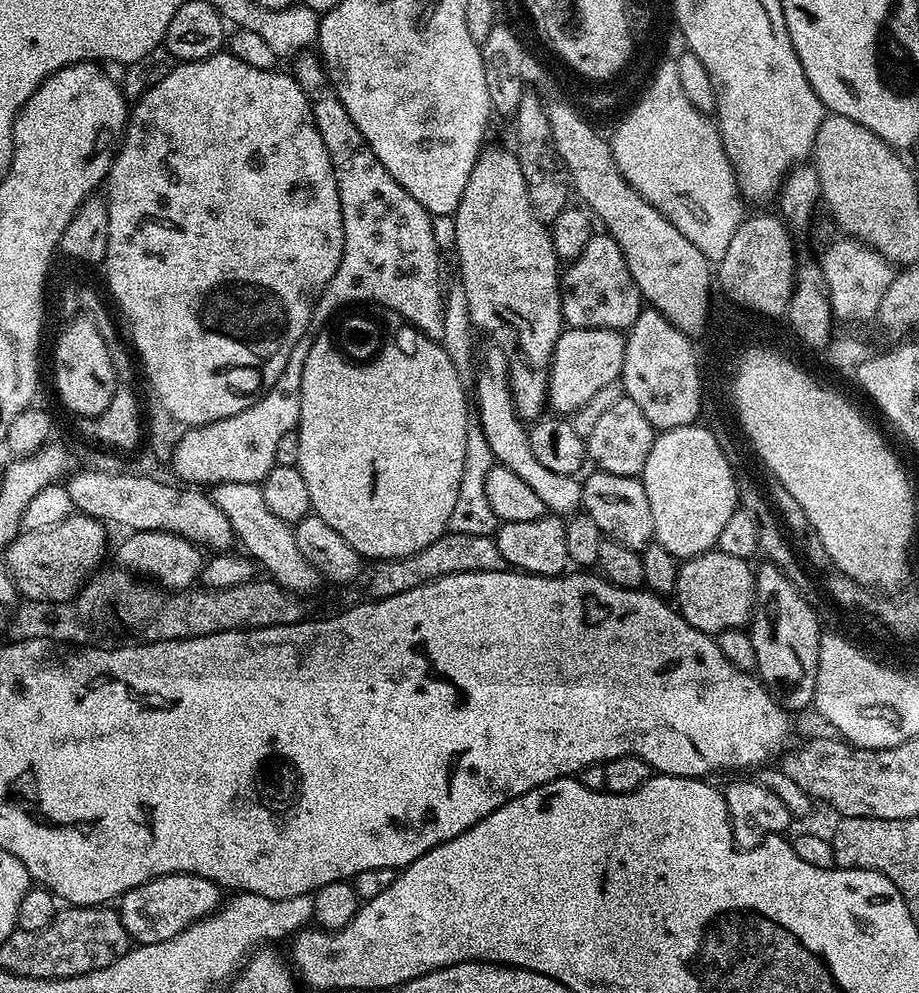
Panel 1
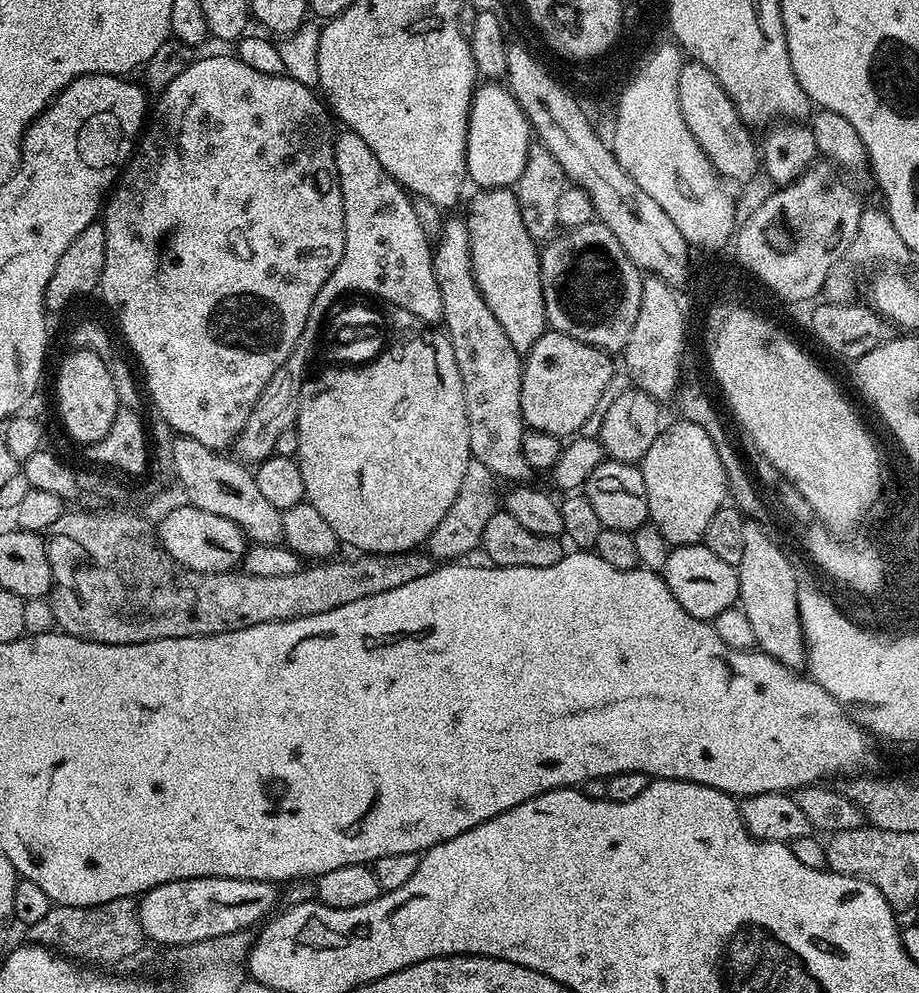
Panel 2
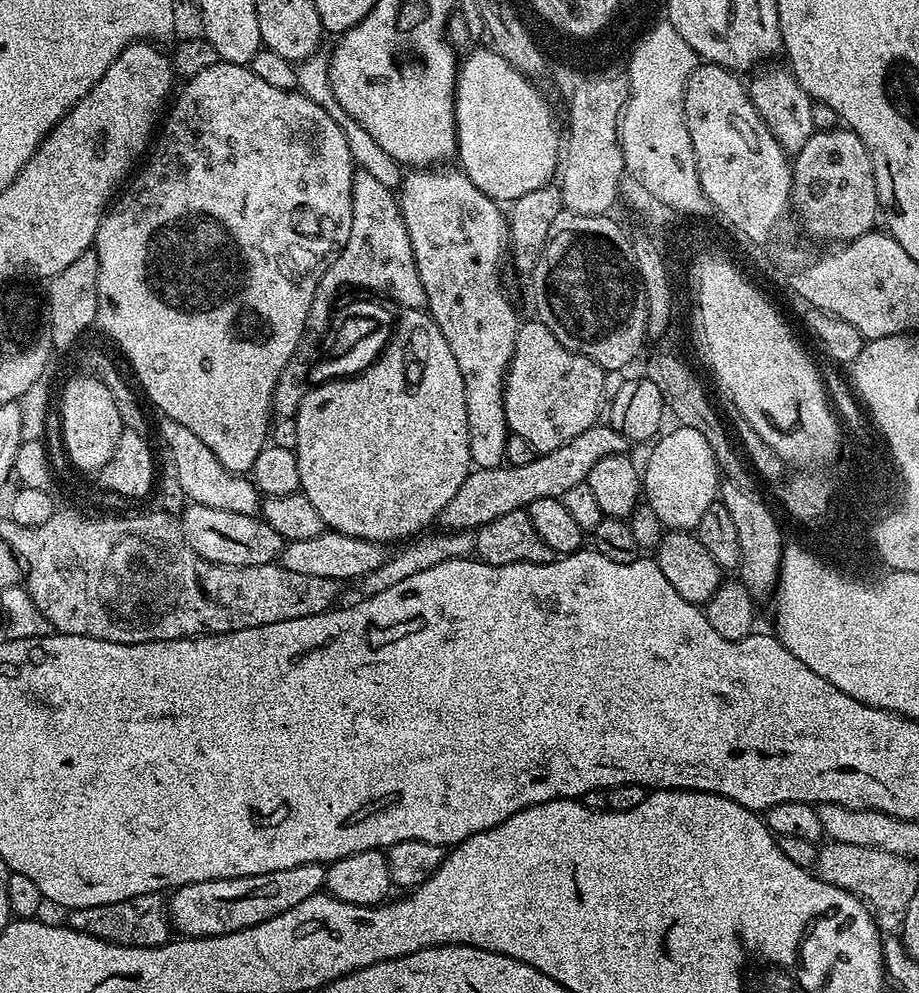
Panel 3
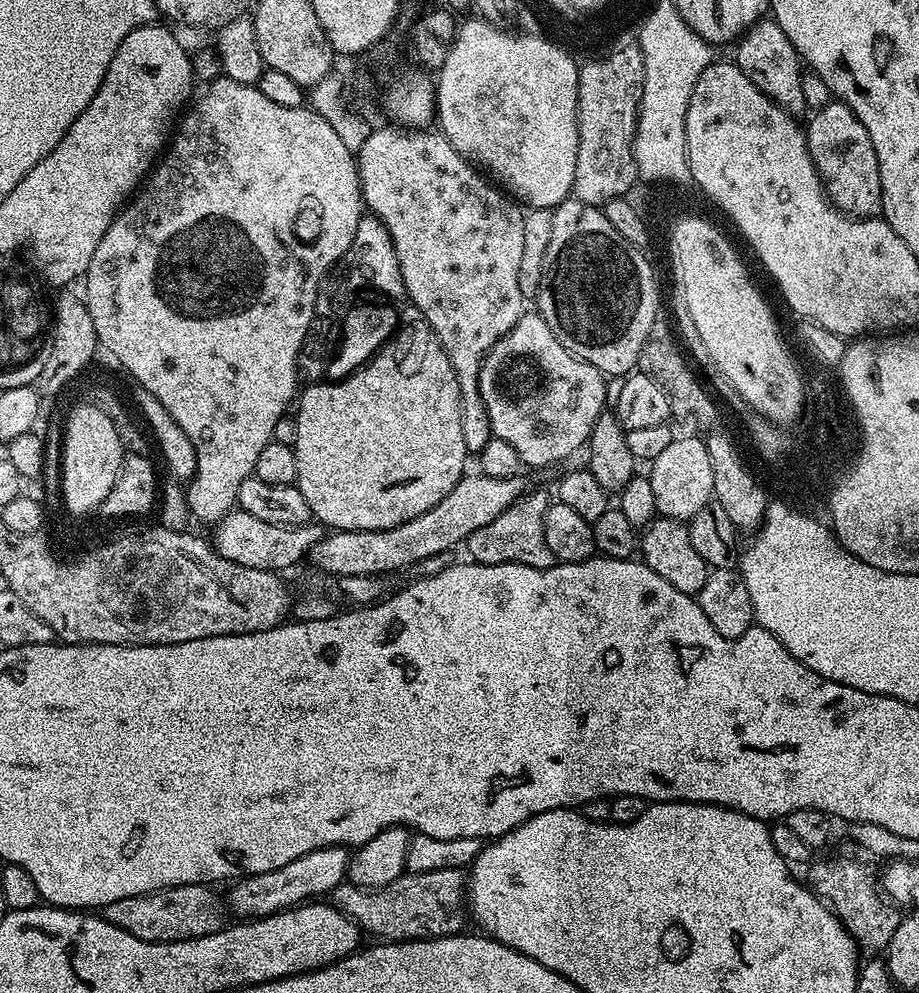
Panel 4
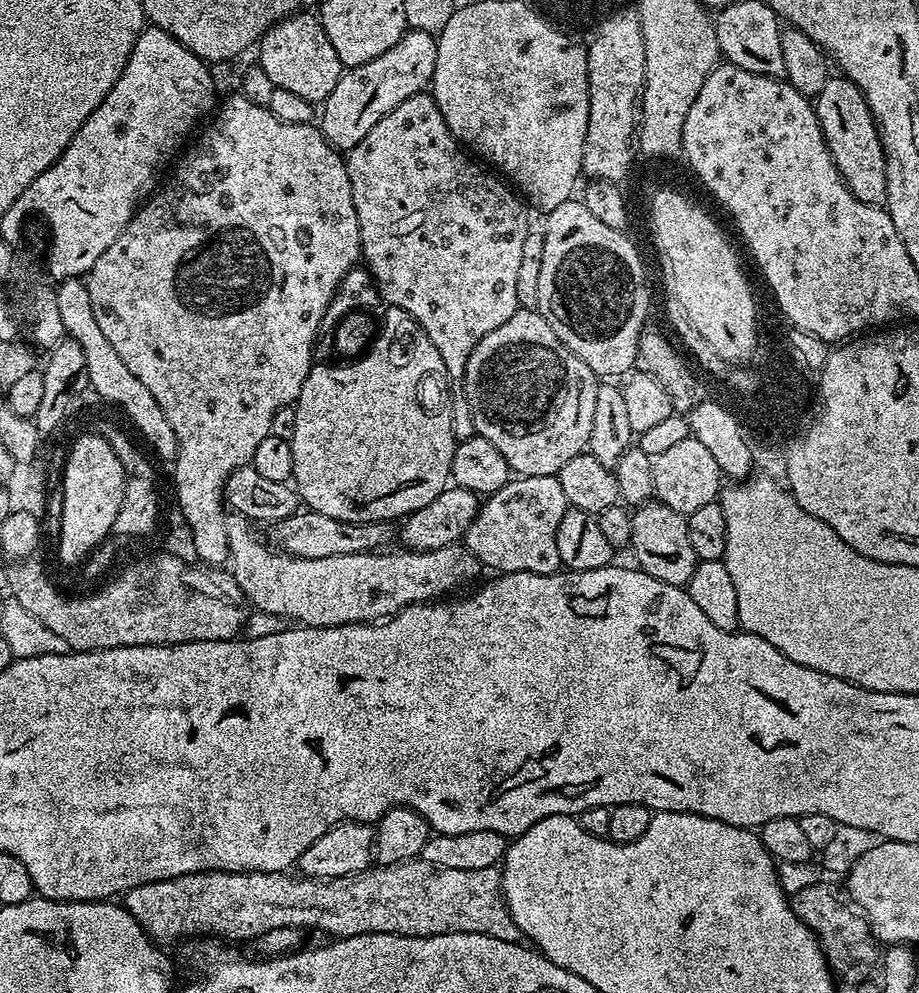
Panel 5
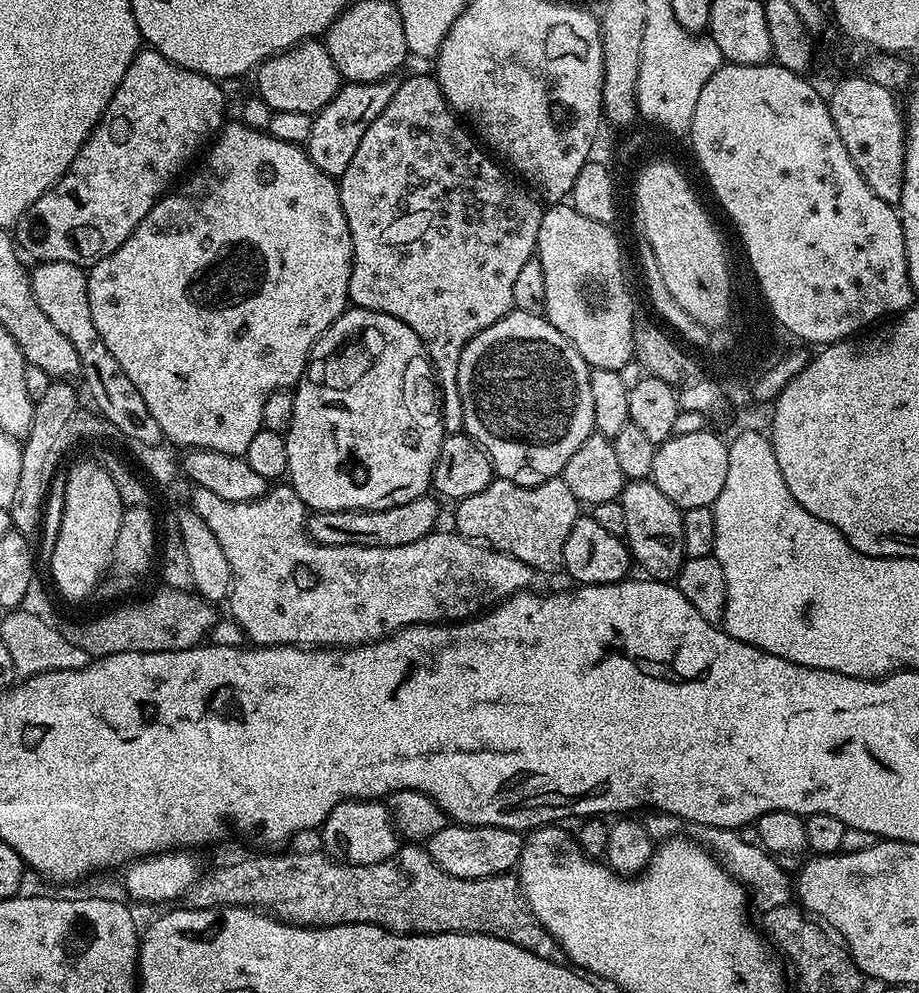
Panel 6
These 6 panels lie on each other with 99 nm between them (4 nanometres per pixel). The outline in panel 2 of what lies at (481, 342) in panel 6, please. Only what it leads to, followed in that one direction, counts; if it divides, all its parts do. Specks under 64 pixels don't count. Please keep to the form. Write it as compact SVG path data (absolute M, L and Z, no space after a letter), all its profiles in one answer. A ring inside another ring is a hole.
M545 330L522 360L520 397L525 425L561 438L579 433L586 418L597 415L605 399L604 391L612 384L612 360L601 348L583 344L561 332Z

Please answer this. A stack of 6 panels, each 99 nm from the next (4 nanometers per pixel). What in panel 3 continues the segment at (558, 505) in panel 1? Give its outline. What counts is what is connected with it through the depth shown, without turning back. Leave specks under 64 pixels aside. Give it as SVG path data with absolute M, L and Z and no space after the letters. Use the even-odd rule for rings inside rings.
M431 167L412 170L409 171L409 176L407 173L401 179L398 189L400 213L406 224L406 230L410 234L410 246L414 250L414 262L418 266L418 278L422 278L422 290L426 290L426 298L428 299L427 311L434 318L438 330L442 330L446 342L450 342L450 350L454 353L454 358L458 362L458 370L462 370L462 382L466 390L466 422L468 423L470 458L476 468L499 468L505 463L504 451L506 450L506 442L510 435L508 423L504 417L504 373L514 354L516 330L518 327L516 312L512 309L512 304L508 301L507 294L500 289L500 263L504 260L504 252L506 256L506 245L509 243L508 218L505 209L497 201L490 199L486 194L482 194L482 190L478 190L478 186L474 186L474 182L470 182L470 178L464 171L440 171L444 170L433 170Z

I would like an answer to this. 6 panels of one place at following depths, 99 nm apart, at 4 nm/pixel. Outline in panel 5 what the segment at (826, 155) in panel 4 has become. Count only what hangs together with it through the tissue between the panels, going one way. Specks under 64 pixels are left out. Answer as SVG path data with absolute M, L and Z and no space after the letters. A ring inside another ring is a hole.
M843 74L829 75L826 86L822 86L822 90L814 97L814 107L840 177L854 194L854 198L867 204L887 205L888 157L884 155L880 130L860 87Z

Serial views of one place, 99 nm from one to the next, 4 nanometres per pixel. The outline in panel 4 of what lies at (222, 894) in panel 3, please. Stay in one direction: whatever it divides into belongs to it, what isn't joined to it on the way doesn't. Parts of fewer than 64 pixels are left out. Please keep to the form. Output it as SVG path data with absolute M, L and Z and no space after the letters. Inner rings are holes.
M337 846L334 848L315 848L310 854L302 854L302 858L294 858L294 862L286 862L286 866L278 866L278 870L270 870L266 874L257 876L246 876L237 879L231 885L226 896L226 904L232 908L237 908L244 918L259 918L262 916L272 916L275 912L285 912L287 908L297 907L305 902L315 901L317 898L324 898L327 892L332 892L345 883L348 874L348 858L350 852L347 847Z

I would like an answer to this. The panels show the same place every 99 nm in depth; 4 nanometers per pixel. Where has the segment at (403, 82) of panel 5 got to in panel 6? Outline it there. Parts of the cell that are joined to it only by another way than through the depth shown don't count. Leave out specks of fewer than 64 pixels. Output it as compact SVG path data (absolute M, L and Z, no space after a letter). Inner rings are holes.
M375 80L369 84L341 83L331 102L315 113L306 151L329 176L343 176L346 166L350 166L350 158L354 158L354 150L358 150L358 142L362 142L362 134L366 134L366 130L370 130L370 122L374 122L374 118L386 110L397 90L395 83L388 83L392 82Z

